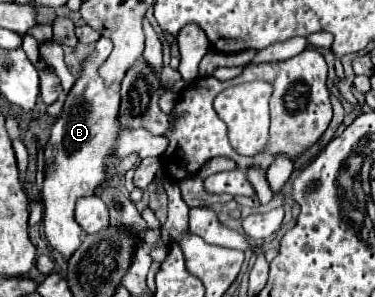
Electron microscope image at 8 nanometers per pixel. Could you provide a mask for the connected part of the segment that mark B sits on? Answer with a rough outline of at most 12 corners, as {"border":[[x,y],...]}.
{"border":[[99,38],[43,152],[43,230],[65,260],[79,248],[77,198],[109,154],[163,156],[169,140],[117,122],[119,86],[97,68]]}

